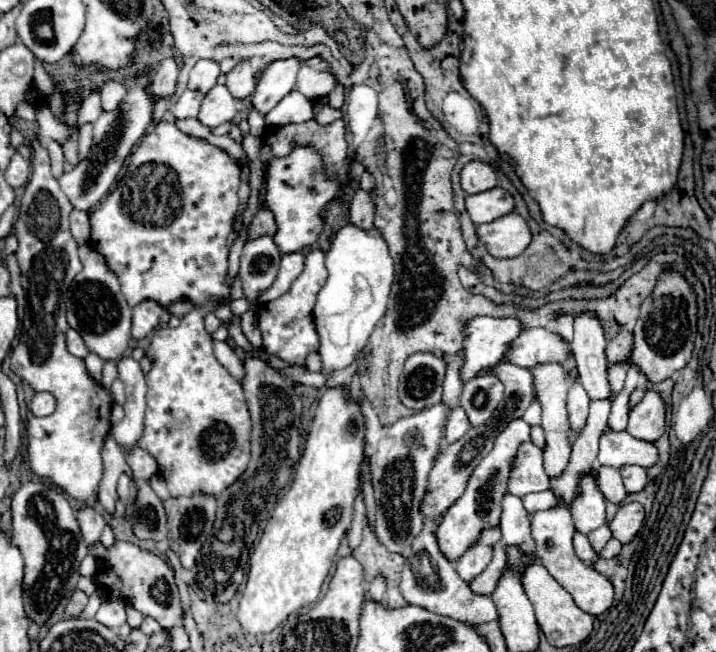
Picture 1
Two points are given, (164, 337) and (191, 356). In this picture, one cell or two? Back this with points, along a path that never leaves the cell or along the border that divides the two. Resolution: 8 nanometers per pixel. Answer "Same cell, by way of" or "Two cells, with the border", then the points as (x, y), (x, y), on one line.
Same cell, by way of (178, 346)

